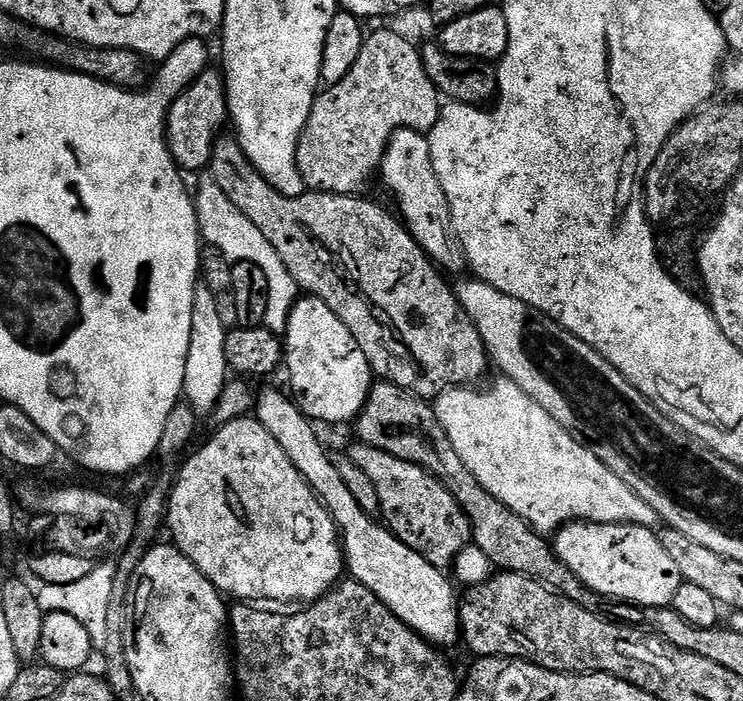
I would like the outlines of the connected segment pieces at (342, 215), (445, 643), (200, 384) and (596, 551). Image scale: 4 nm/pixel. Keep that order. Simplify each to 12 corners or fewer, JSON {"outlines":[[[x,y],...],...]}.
{"outlines":[[[232,134],[210,178],[381,381],[490,368],[453,285],[359,195],[274,190]],[[276,388],[266,426],[340,532],[347,575],[440,650],[457,589],[342,482],[317,425]],[[197,287],[182,396],[210,414],[230,379],[214,294]],[[565,524],[556,557],[599,596],[667,608],[678,566],[637,524]]]}

